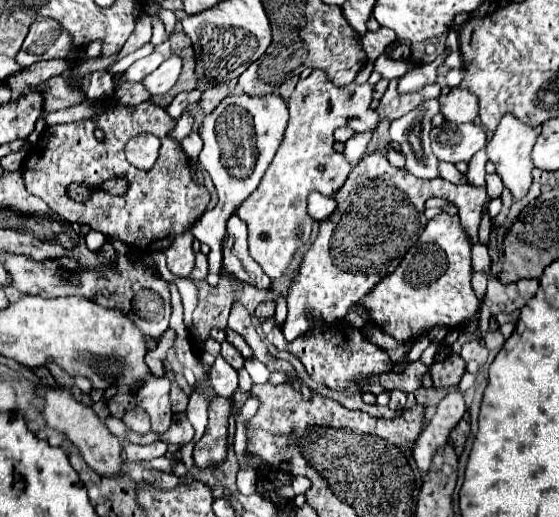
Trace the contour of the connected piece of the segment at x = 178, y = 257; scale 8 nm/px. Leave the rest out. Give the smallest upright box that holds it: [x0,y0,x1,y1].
[165,232,195,276]

